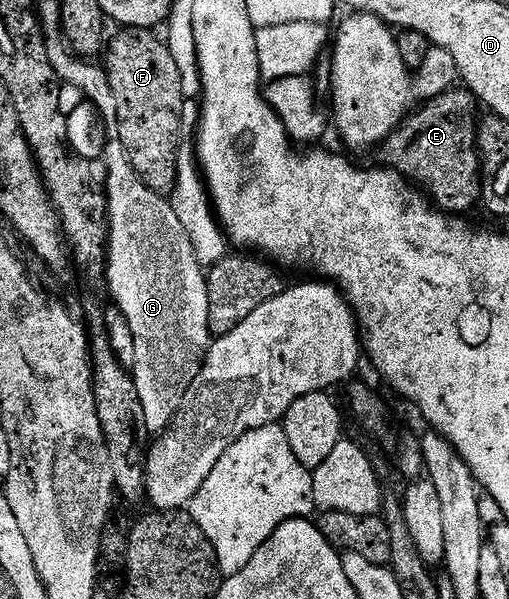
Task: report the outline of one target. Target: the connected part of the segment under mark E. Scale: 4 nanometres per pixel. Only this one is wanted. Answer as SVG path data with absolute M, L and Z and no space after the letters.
M455 85L449 91L442 91L425 105L419 106L409 117L403 119L396 130L385 139L380 145L381 162L417 184L432 200L433 206L447 213L466 213L462 211L468 210L473 203L477 204L482 193L478 111L480 112L480 104L475 99L474 92L465 86Z

